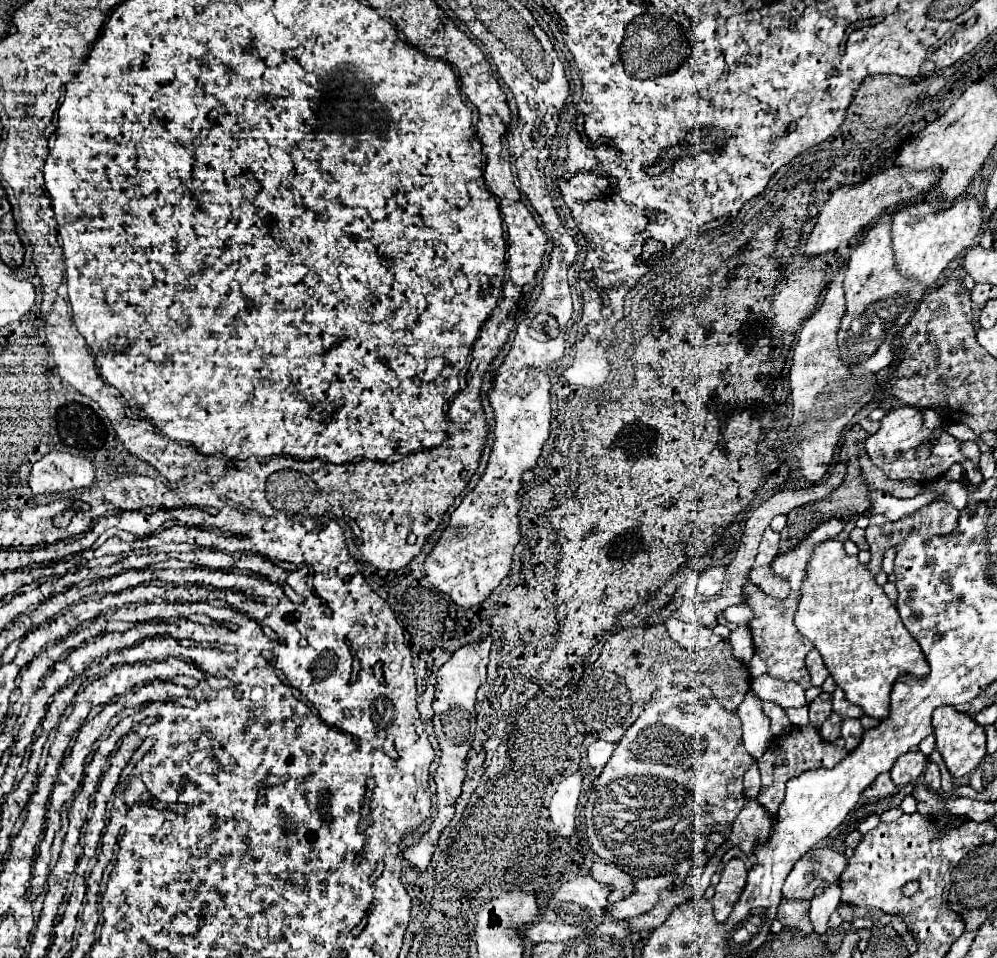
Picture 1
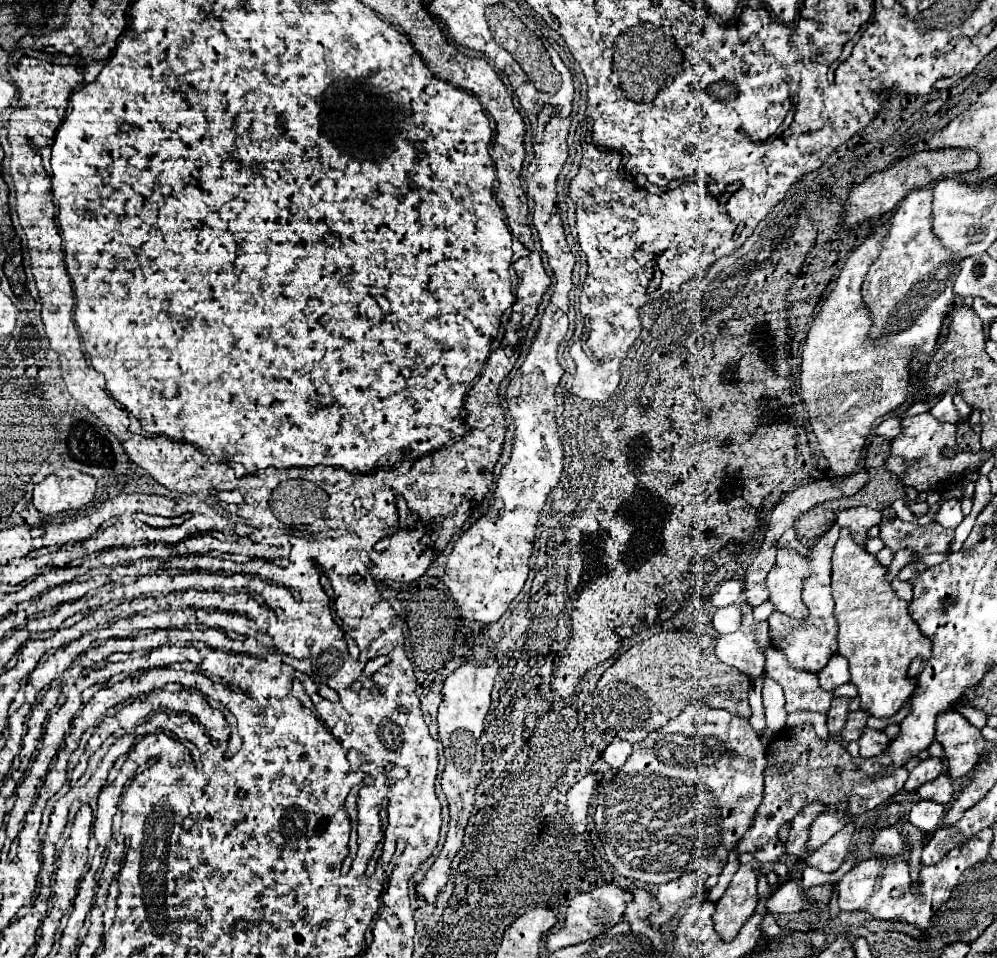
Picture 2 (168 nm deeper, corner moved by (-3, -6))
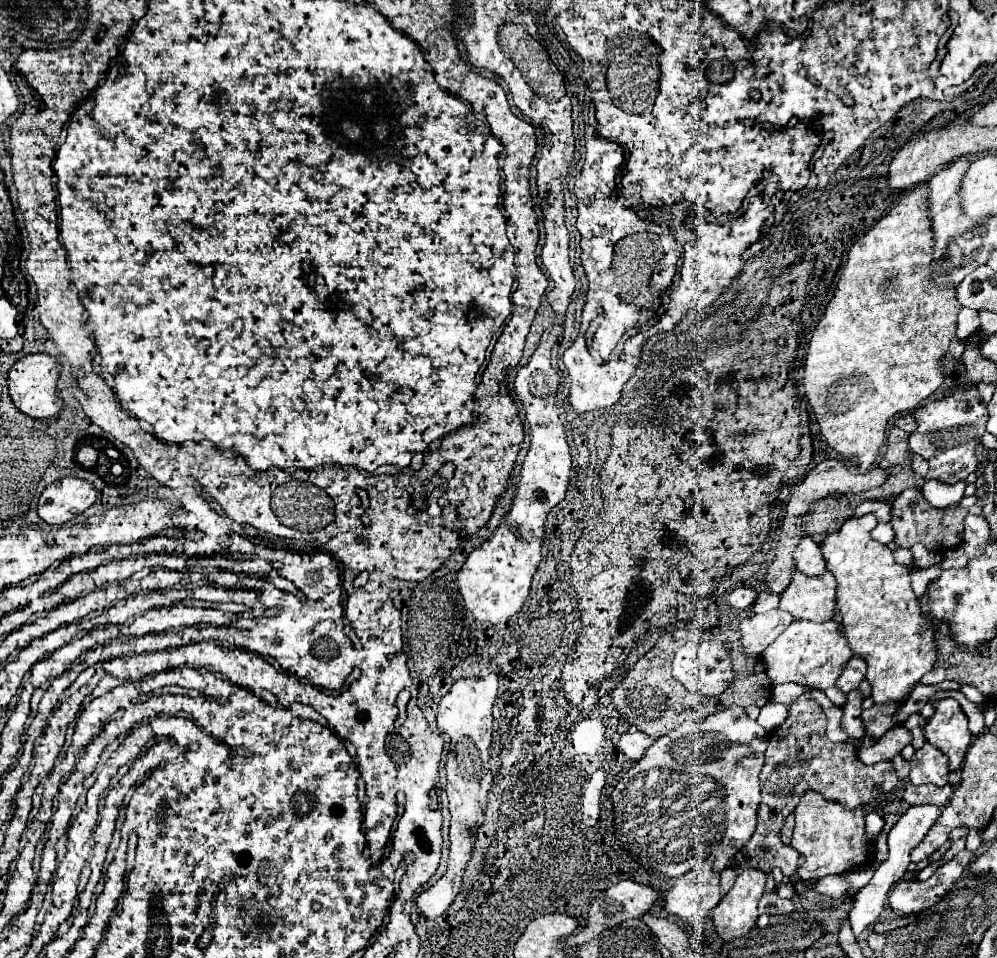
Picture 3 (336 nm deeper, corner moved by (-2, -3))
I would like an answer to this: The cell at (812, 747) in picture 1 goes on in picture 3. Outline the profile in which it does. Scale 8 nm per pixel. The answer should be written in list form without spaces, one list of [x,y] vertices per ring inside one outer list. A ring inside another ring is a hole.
[[[803,696],[791,706],[787,720],[769,734],[765,766],[761,770],[761,804],[757,810],[757,830],[751,840],[735,854],[731,864],[721,872],[721,894],[727,894],[731,890],[739,868],[759,868],[763,872],[769,872],[771,868],[781,868],[785,876],[793,876],[797,872],[799,854],[791,846],[785,846],[781,842],[779,828],[783,828],[785,818],[795,810],[797,800],[807,790],[821,792],[823,798],[853,808],[877,800],[881,794],[893,790],[899,784],[901,778],[897,776],[891,760],[881,760],[867,766],[858,759],[857,748],[853,744],[829,742],[821,725],[826,725],[821,706]]]

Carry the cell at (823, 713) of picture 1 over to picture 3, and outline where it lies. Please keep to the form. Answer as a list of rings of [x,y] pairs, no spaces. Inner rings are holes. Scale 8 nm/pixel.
[[[855,688],[847,694],[845,704],[841,706],[841,710],[843,710],[841,728],[851,740],[861,740],[865,736],[865,730],[863,730],[863,724],[861,724],[861,702],[863,702],[863,696]]]

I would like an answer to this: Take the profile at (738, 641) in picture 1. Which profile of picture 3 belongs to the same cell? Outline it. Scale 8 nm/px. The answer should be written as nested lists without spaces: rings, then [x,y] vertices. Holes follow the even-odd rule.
[[[773,608],[765,614],[755,614],[739,624],[741,652],[747,656],[761,656],[761,652],[793,622],[789,612]]]

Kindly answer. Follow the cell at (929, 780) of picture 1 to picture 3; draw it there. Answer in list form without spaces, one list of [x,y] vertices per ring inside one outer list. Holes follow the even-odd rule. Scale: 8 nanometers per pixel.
[[[907,784],[903,800],[911,806],[915,806],[915,804],[935,804],[935,806],[941,808],[941,806],[947,804],[951,794],[953,794],[951,784],[945,784],[945,786],[933,786],[933,784],[913,786],[913,784]]]

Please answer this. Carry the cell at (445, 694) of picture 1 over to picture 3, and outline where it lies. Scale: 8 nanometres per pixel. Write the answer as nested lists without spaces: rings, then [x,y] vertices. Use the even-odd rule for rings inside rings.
[[[491,672],[489,678],[459,678],[439,702],[437,728],[449,736],[449,754],[445,762],[447,772],[447,796],[451,812],[449,830],[449,860],[445,874],[425,892],[417,896],[417,908],[427,918],[441,916],[461,890],[463,868],[471,858],[471,848],[475,844],[475,830],[479,828],[485,812],[487,792],[491,790],[491,768],[489,768],[489,746],[491,746],[491,708],[497,694],[497,674]]]

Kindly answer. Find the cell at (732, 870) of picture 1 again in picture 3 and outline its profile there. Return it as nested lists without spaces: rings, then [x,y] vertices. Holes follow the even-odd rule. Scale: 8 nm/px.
[[[745,868],[733,888],[711,910],[711,920],[723,940],[747,934],[759,916],[757,902],[765,888],[765,874],[757,868]]]

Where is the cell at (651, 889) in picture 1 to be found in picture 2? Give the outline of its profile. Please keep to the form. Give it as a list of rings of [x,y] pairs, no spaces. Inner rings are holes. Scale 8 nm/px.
[[[686,873],[672,883],[660,885],[658,895],[656,895],[656,899],[660,903],[660,911],[650,915],[650,923],[660,927],[662,923],[670,921],[686,901],[694,899],[694,895],[698,895],[698,901],[708,899],[708,891],[704,885],[700,885],[698,873]]]

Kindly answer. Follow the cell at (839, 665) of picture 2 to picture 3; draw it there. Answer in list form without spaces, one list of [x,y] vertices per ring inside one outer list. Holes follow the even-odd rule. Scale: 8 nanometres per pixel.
[[[851,658],[845,666],[843,666],[843,672],[837,680],[837,688],[841,692],[851,692],[853,688],[859,686],[859,682],[865,678],[865,662],[861,658]]]

